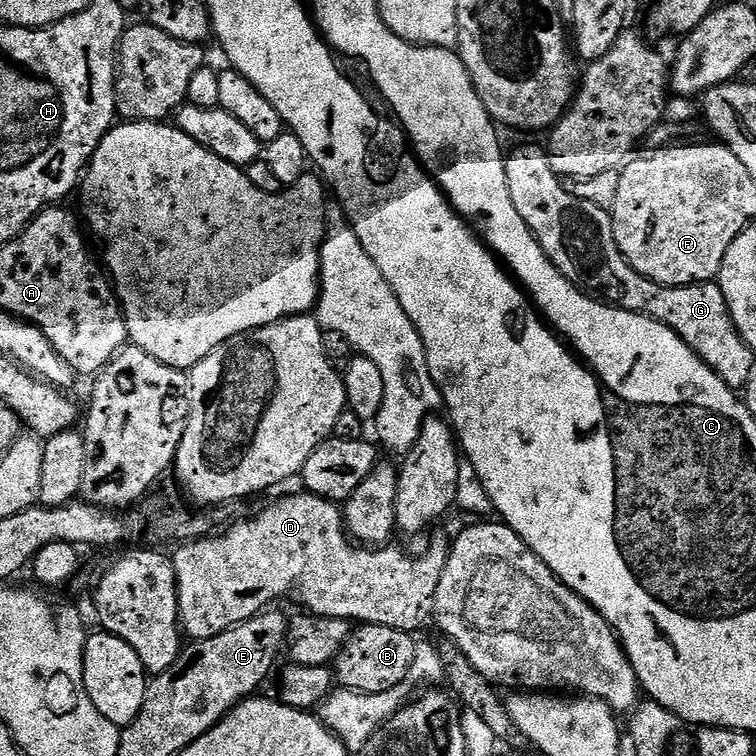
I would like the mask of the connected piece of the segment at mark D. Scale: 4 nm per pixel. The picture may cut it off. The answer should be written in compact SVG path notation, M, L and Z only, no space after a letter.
M299 490L293 496L284 496L281 500L276 500L273 504L268 504L253 520L240 520L237 524L232 524L224 533L203 536L200 540L190 540L179 545L176 553L171 553L170 559L176 571L176 593L178 594L178 606L180 607L180 627L183 635L189 641L205 640L214 638L222 634L222 630L232 628L236 624L246 622L251 616L256 616L265 611L275 600L280 600L283 596L288 596L291 592L296 592L296 600L300 604L305 604L307 611L313 616L329 616L339 620L349 622L359 622L360 624L377 624L378 626L390 626L394 630L402 630L413 634L424 624L424 619L433 615L436 606L436 591L438 582L442 582L442 570L446 570L448 561L448 550L450 547L449 537L436 536L428 544L428 549L421 556L411 556L408 552L403 552L400 548L393 546L361 546L353 541L351 535L346 531L344 513L339 503L325 498L325 496L315 496L307 490Z

